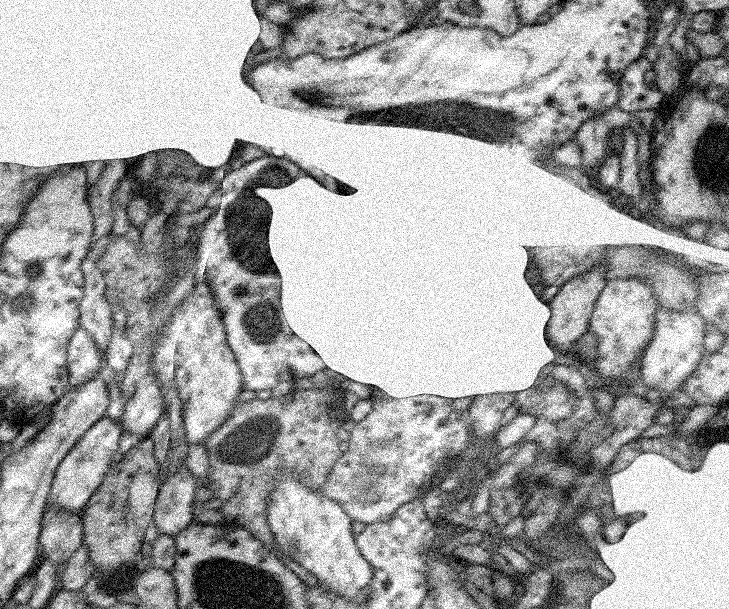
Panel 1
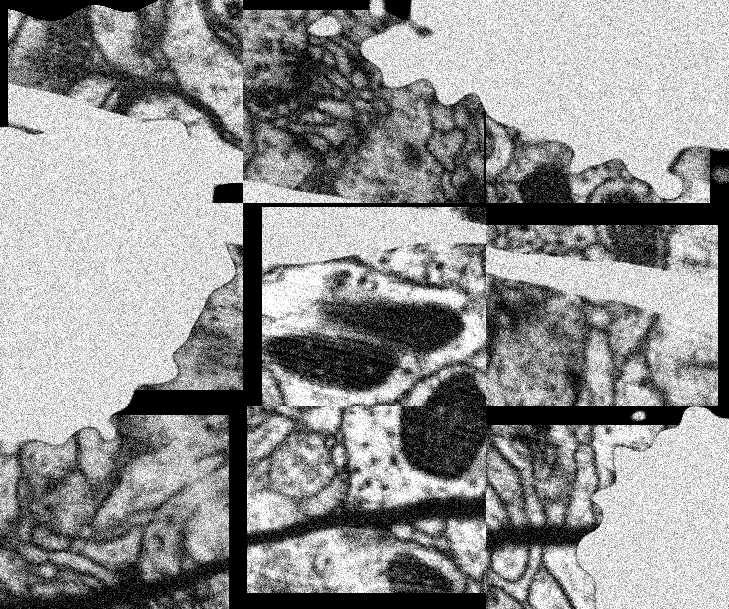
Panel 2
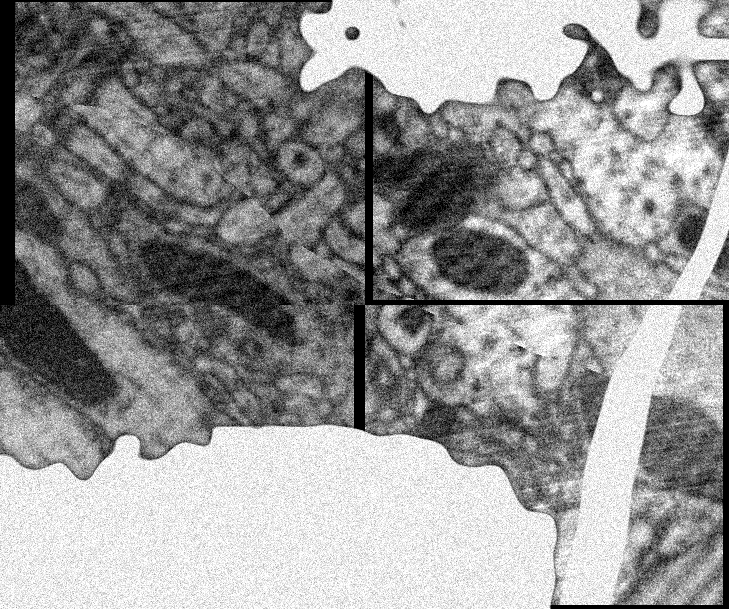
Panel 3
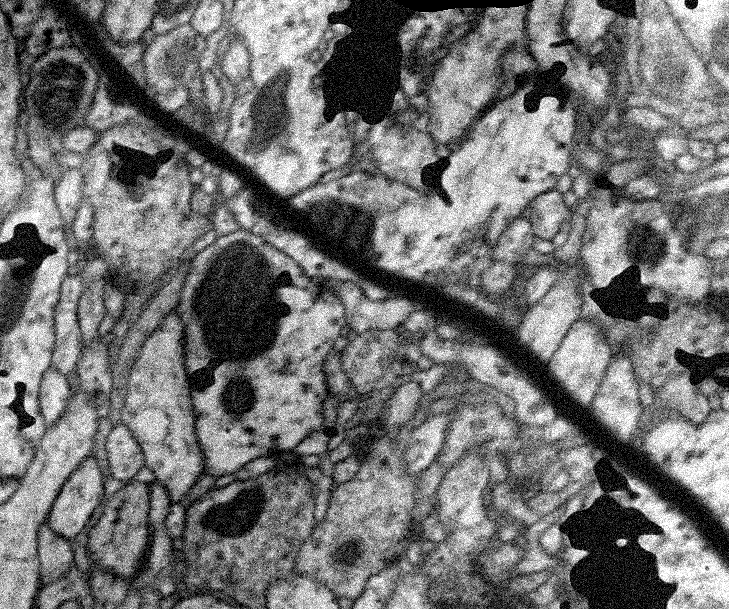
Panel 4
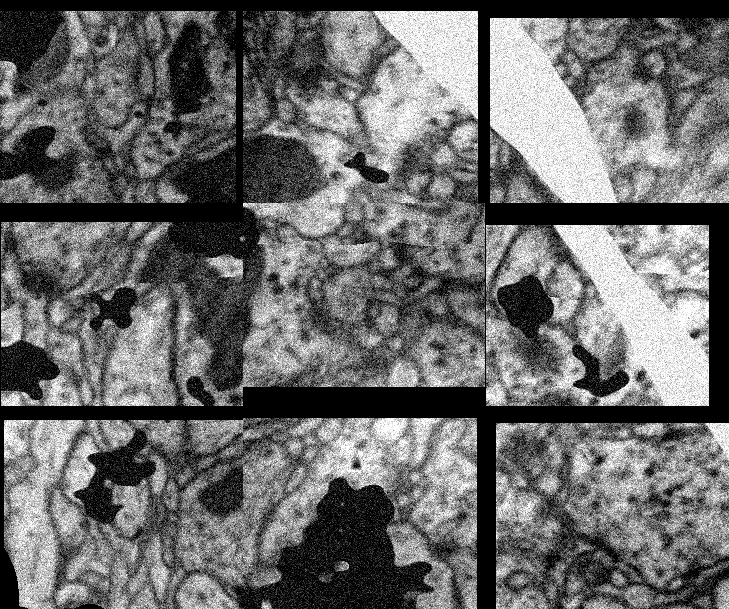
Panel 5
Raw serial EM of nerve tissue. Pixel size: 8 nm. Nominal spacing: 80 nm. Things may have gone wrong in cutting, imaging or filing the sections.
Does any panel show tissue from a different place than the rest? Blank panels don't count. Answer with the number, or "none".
3

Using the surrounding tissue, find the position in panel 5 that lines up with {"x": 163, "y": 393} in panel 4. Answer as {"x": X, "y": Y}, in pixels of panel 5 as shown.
{"x": 148, "y": 377}

